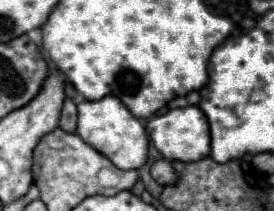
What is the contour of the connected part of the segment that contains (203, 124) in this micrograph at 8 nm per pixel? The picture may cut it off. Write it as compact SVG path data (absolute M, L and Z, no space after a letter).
M189 105L183 109L171 109L165 115L153 117L147 123L147 131L157 151L169 161L199 161L211 153L211 133L207 127L207 119L203 111L199 111L199 107Z

